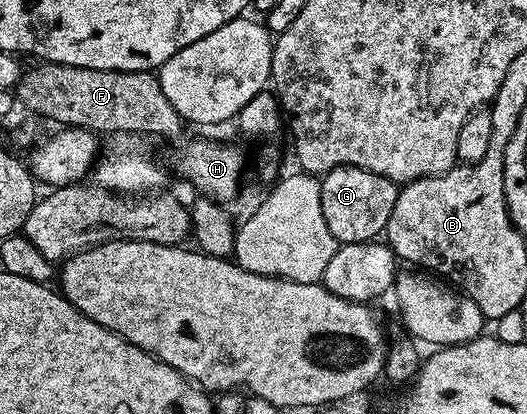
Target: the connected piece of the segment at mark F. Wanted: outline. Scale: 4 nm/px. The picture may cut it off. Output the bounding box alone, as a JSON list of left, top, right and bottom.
[16,62,184,140]

